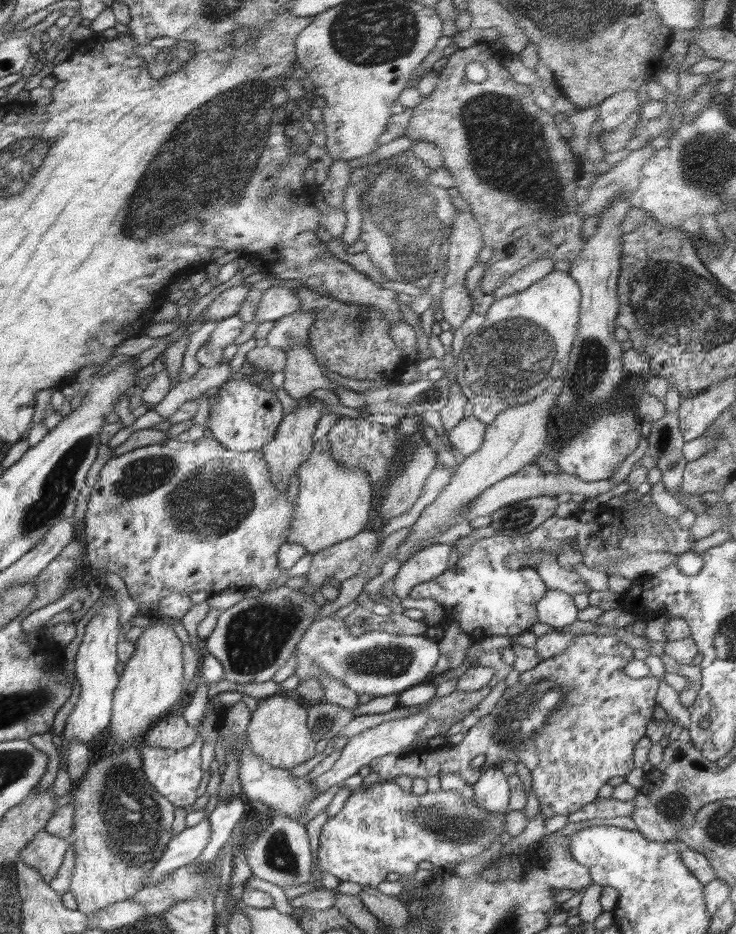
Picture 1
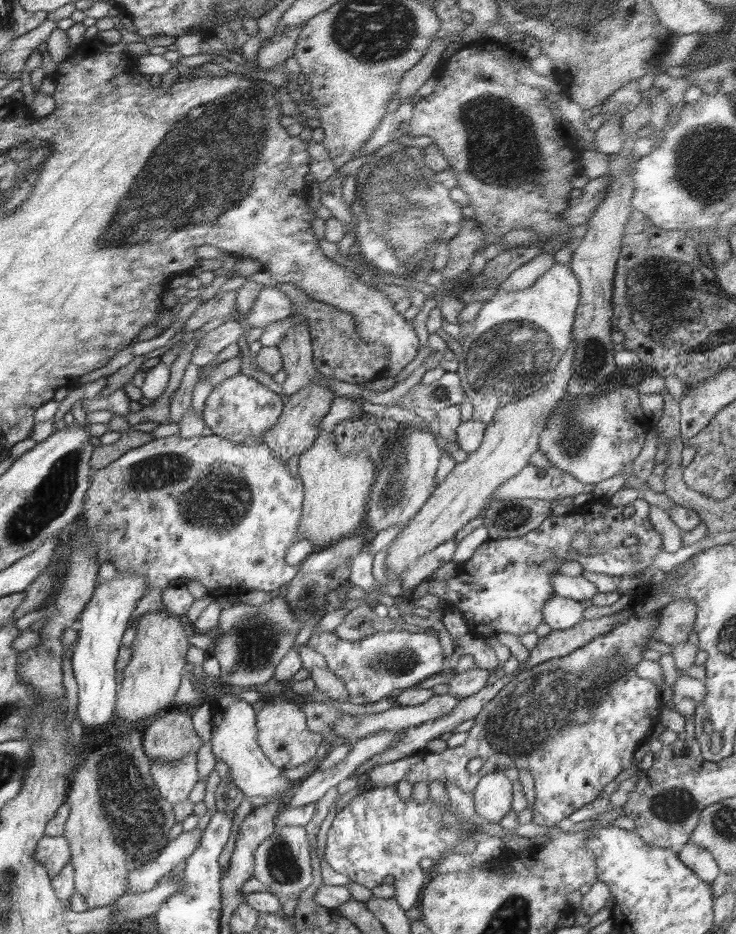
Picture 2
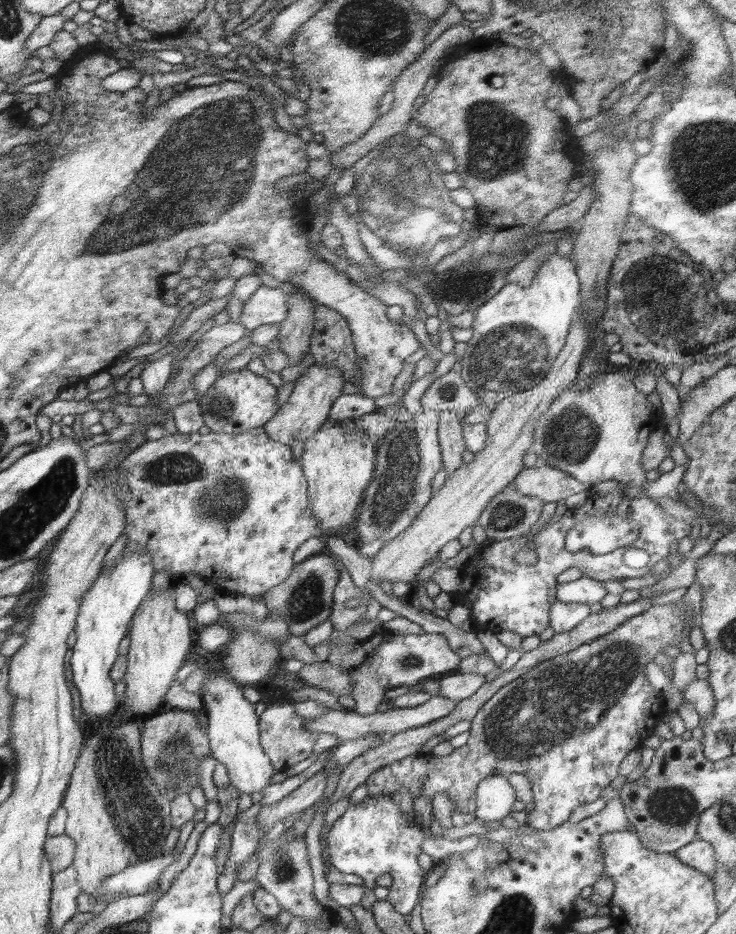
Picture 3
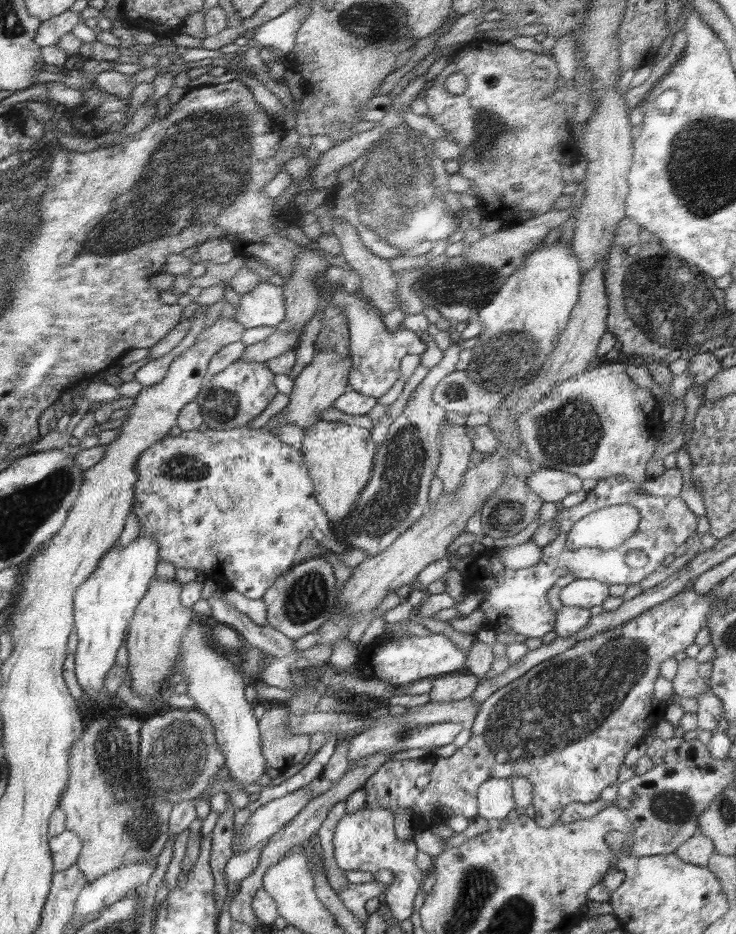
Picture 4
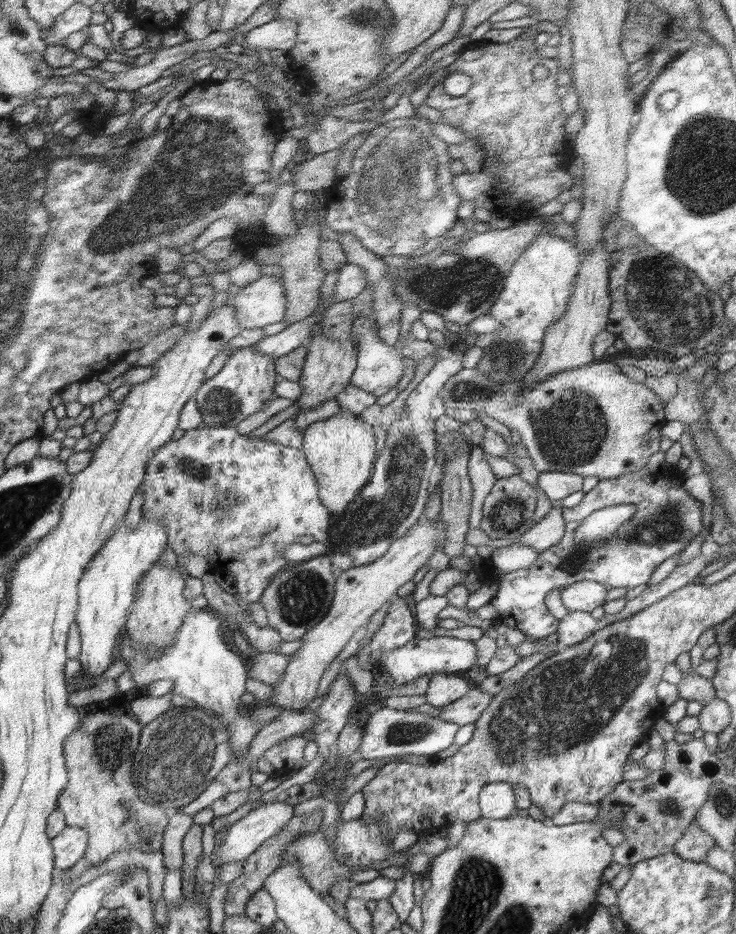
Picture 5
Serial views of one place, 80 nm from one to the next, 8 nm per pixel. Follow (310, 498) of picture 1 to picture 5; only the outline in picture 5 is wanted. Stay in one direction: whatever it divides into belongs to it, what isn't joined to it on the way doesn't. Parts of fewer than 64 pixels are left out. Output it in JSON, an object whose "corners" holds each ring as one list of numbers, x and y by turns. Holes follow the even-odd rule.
{"corners":[[342,408,338,415,311,423,302,432,304,435,301,450,318,481,320,502,331,514,344,512,370,480,376,460,372,427,360,415]]}

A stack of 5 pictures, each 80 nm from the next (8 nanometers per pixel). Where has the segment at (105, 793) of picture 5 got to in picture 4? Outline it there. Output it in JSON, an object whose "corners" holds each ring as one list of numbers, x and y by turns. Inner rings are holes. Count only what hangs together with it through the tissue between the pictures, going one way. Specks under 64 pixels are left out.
{"corners":[[111,697,105,706,94,708,85,700,82,702,82,710,86,712,86,730,70,749,69,785,60,801,60,807,68,817,68,829,76,832,84,840,84,846,76,863,80,872,84,873,87,883,127,863,140,863,149,856,157,858,168,840,168,815,173,807,172,803,166,800,162,802,156,798,142,784,139,759,140,731,144,721,132,713,120,698]]}

